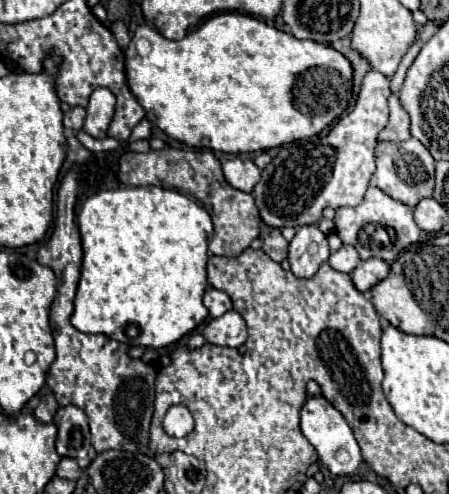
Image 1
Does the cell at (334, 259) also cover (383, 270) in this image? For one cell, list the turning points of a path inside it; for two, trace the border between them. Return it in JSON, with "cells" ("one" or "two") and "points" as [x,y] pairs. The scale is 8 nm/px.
{"cells":"two","points":[[350,274],[353,273],[353,270],[355,270],[355,268],[362,261]]}

